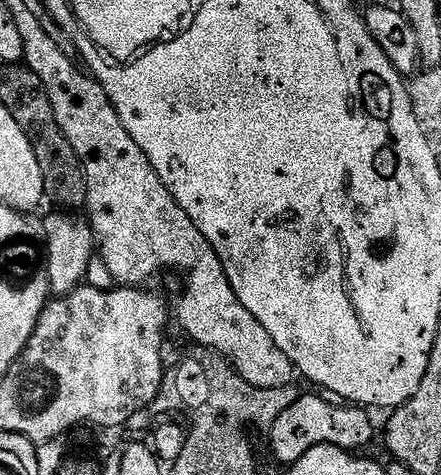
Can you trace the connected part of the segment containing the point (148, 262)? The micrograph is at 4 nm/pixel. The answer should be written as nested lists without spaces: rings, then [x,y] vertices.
[[[53,51],[49,56],[42,57],[39,74],[45,90],[49,93],[49,100],[53,103],[60,134],[85,162],[85,172],[89,178],[87,211],[91,216],[93,232],[97,235],[100,262],[101,259],[105,262],[106,269],[121,282],[118,284],[129,289],[140,288],[160,271],[182,271],[189,278],[189,291],[181,295],[177,319],[181,322],[182,329],[201,346],[198,348],[208,349],[212,354],[227,360],[237,375],[243,377],[243,381],[247,381],[252,387],[278,391],[290,386],[294,382],[293,375],[295,376],[292,361],[281,352],[279,345],[275,345],[267,329],[263,329],[263,325],[259,325],[259,321],[255,321],[255,317],[251,317],[251,313],[243,309],[239,297],[235,297],[235,289],[231,289],[231,281],[223,269],[221,259],[207,241],[207,237],[199,233],[191,217],[187,217],[183,208],[173,200],[173,194],[165,188],[165,182],[157,175],[143,149],[135,145],[135,141],[129,136],[129,130],[125,128],[97,81],[86,74],[77,63],[76,65],[63,52]]]

